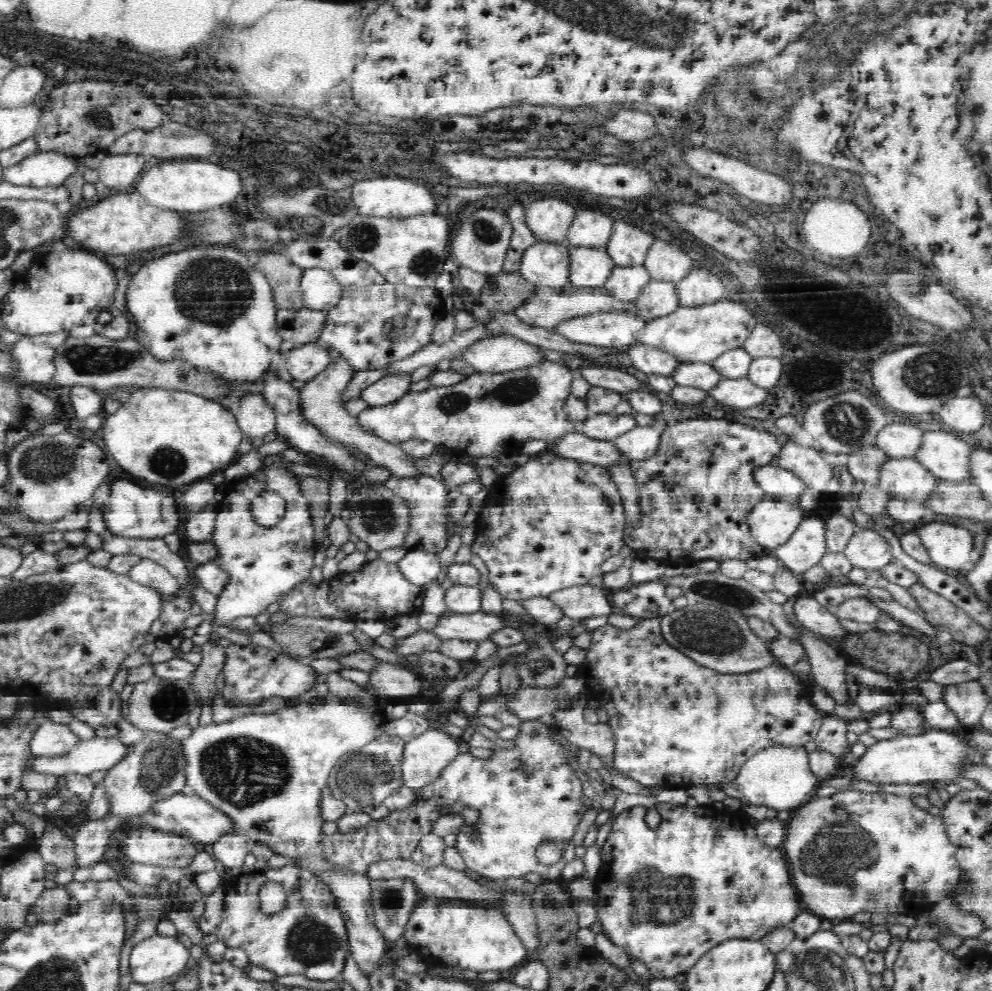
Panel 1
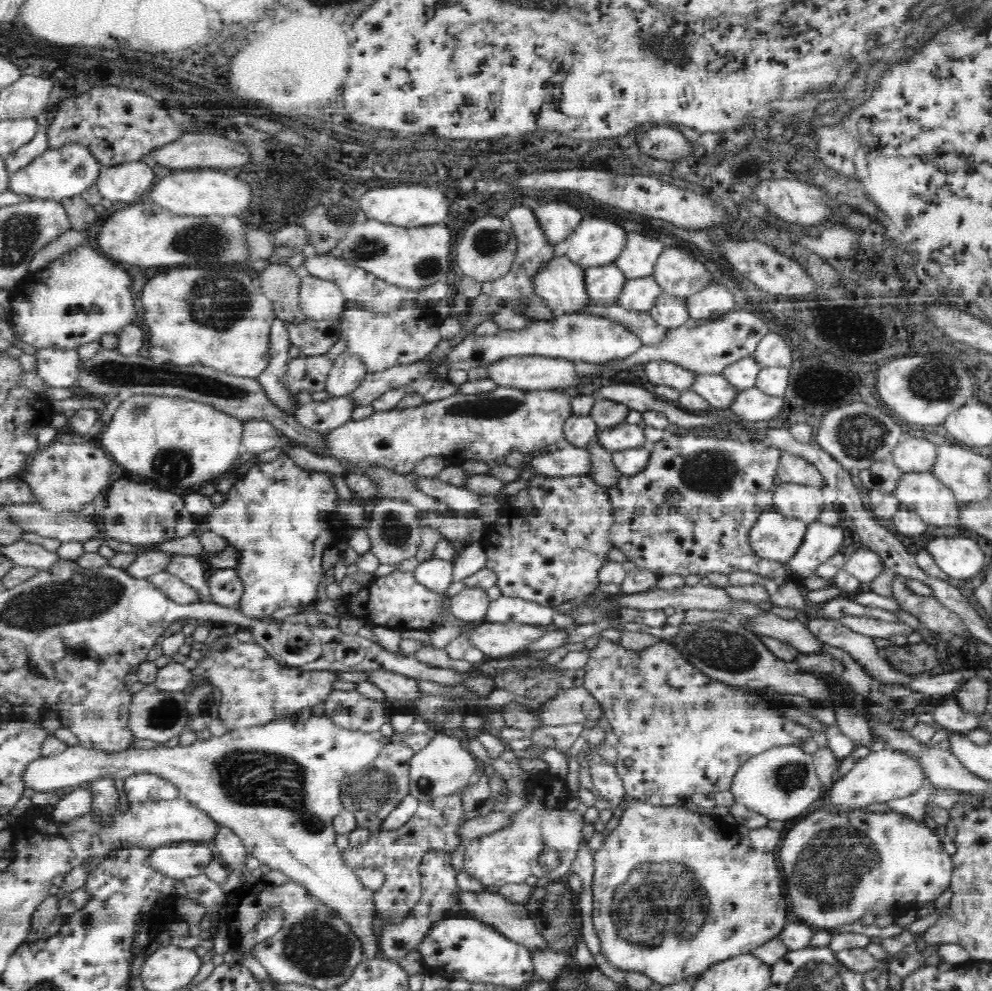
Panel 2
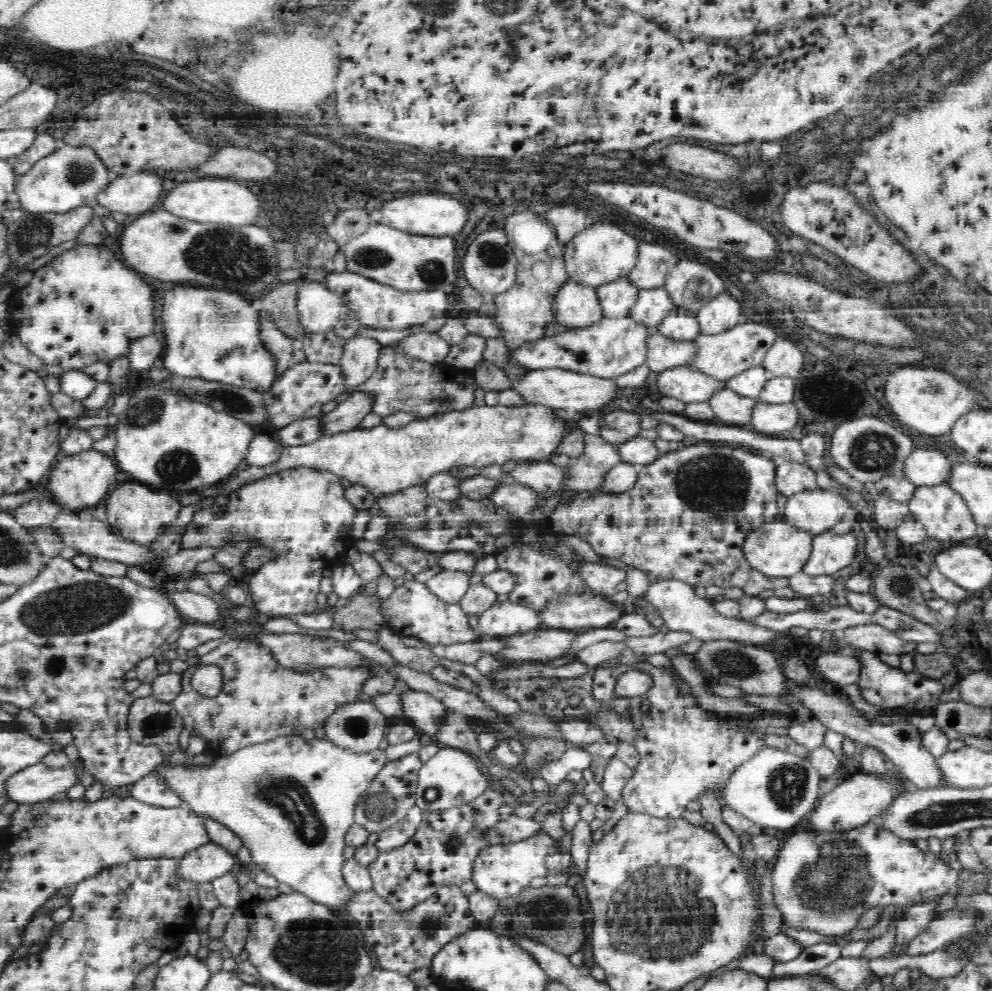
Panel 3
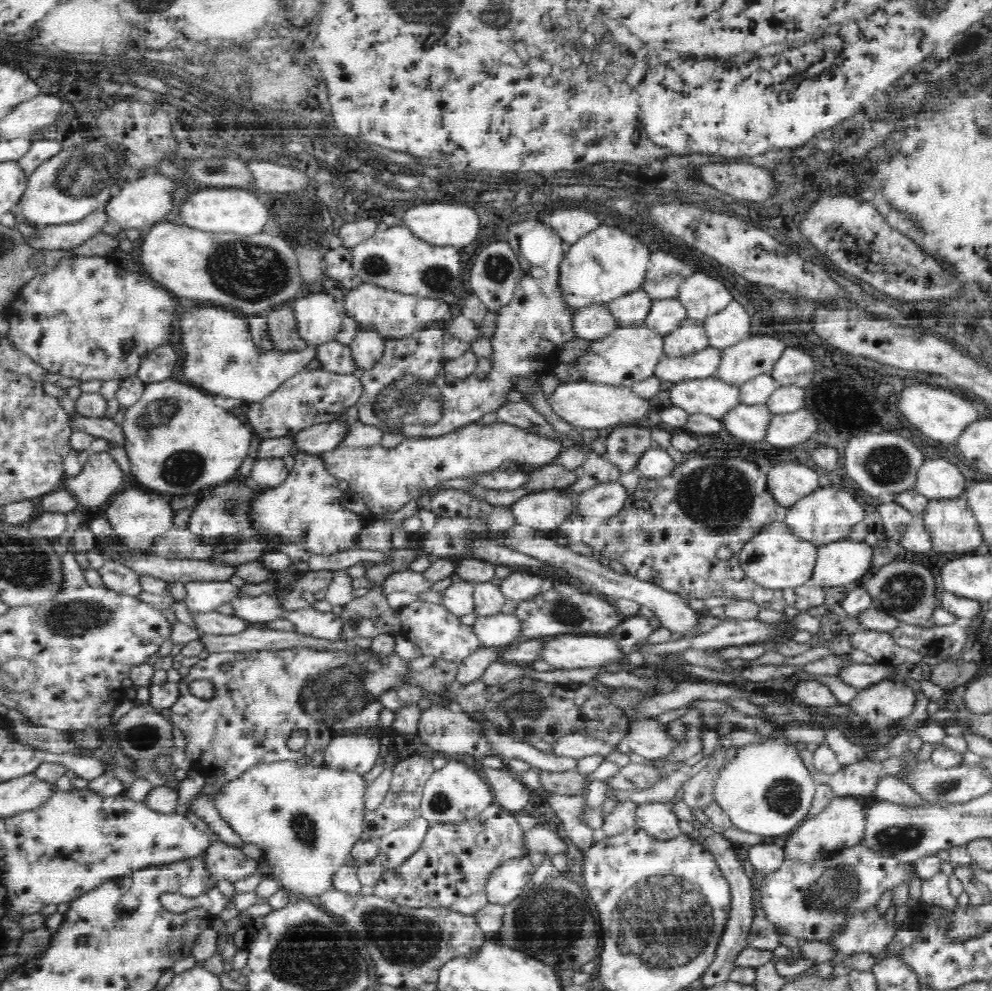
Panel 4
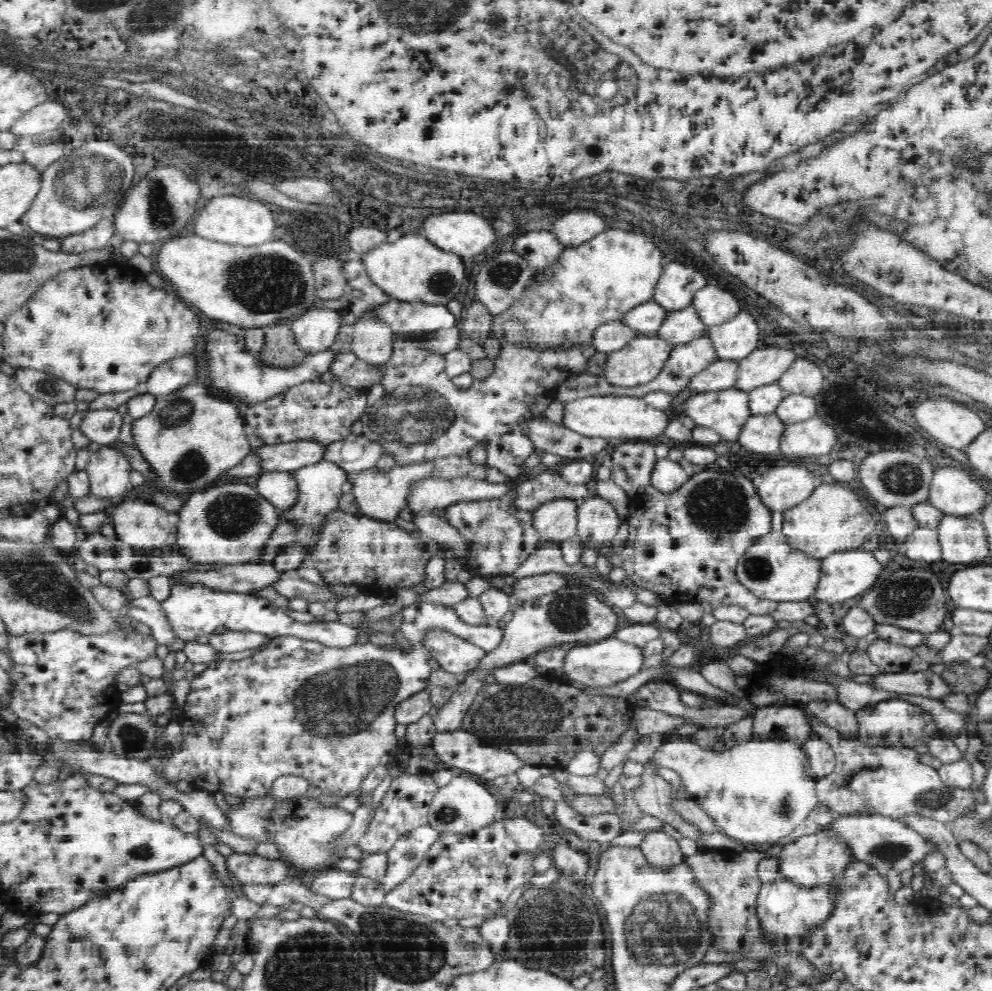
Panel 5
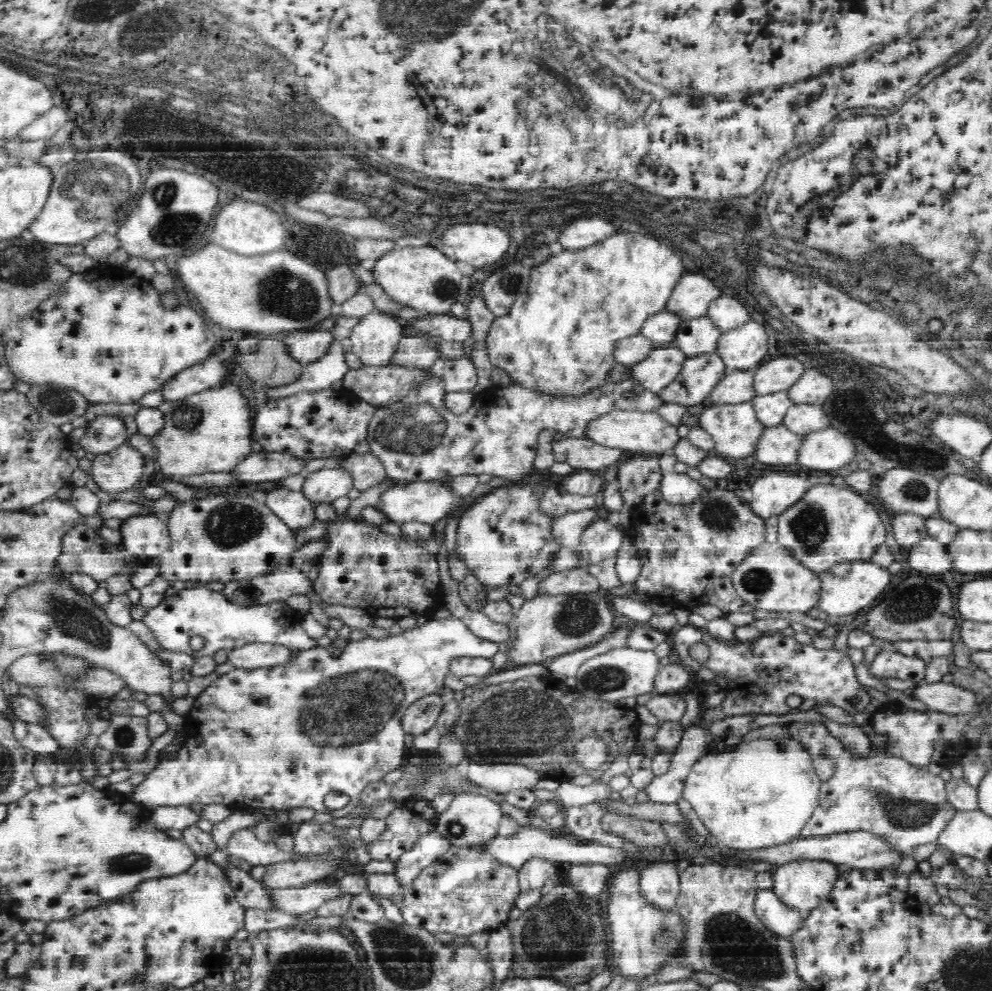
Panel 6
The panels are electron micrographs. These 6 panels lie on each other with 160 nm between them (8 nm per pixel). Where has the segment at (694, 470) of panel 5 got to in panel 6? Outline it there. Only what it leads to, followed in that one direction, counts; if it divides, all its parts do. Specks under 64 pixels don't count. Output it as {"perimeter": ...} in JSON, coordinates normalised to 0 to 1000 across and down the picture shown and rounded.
{"perimeter":[[[675,477],[668,480],[664,495],[672,508],[677,511],[696,511],[711,499],[712,492],[708,486],[700,484],[692,477]]]}

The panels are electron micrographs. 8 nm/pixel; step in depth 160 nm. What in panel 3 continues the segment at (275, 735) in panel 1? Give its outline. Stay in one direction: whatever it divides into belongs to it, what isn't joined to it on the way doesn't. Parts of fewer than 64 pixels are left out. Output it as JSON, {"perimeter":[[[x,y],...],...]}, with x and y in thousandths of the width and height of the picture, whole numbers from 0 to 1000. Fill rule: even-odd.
{"perimeter":[[[288,743],[286,747],[243,755],[238,763],[220,762],[214,766],[215,771],[201,773],[189,769],[184,764],[171,764],[153,780],[164,785],[193,819],[215,825],[237,840],[244,847],[245,854],[252,858],[256,878],[270,880],[280,890],[286,890],[296,899],[341,921],[347,919],[348,910],[358,902],[345,885],[349,868],[345,863],[349,853],[348,844],[358,829],[357,823],[363,809],[369,813],[375,799],[375,786],[391,769],[388,758],[377,756],[373,760],[359,760],[335,751],[329,744],[308,749],[302,743]],[[71,768],[60,775],[50,775],[41,769],[24,774],[6,787],[9,809],[36,811],[55,807],[75,793],[81,785]]]}

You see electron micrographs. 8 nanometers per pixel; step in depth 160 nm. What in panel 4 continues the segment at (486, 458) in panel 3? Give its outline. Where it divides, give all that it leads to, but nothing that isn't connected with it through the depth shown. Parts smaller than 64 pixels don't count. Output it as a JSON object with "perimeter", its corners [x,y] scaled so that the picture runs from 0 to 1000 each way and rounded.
{"perimeter":[[[499,426],[490,431],[477,428],[452,440],[439,443],[411,442],[410,445],[405,445],[396,453],[388,453],[385,449],[370,455],[369,453],[339,453],[325,461],[330,465],[330,471],[335,480],[338,480],[341,485],[349,484],[352,488],[351,494],[364,502],[369,516],[374,517],[378,522],[386,522],[388,519],[395,520],[397,517],[401,517],[413,505],[427,501],[448,484],[460,484],[460,482],[472,482],[476,479],[502,475],[502,471],[508,464],[532,466],[539,471],[554,469],[563,462],[568,453],[569,450],[560,445],[552,445],[518,430]]]}

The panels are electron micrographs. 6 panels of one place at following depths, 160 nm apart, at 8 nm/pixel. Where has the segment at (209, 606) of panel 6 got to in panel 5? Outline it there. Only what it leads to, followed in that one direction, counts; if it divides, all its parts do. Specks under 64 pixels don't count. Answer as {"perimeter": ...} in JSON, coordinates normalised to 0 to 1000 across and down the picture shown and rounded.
{"perimeter":[[[177,585],[173,589],[171,601],[161,609],[163,620],[167,622],[176,646],[200,649],[200,644],[226,637],[260,639],[277,645],[282,643],[298,643],[307,647],[321,647],[333,654],[349,654],[359,648],[361,635],[343,629],[343,627],[329,627],[302,629],[292,623],[288,615],[278,613],[276,608],[266,602],[258,600],[236,599],[212,593],[203,587]]]}

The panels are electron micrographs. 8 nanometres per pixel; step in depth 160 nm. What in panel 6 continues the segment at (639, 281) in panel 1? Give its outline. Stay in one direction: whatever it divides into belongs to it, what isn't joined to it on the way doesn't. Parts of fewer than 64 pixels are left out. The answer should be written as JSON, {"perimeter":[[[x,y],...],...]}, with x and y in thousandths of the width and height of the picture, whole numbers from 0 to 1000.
{"perimeter":[[[716,320],[689,323],[679,349],[693,361],[723,357],[729,333]]]}

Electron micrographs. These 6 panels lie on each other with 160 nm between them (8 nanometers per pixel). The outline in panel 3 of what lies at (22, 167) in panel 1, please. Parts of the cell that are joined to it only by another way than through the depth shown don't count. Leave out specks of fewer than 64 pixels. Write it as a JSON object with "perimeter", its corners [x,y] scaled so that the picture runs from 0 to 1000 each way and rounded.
{"perimeter":[[[59,146],[52,155],[35,163],[30,173],[19,179],[15,194],[22,212],[31,217],[64,217],[77,210],[97,205],[97,200],[113,184],[115,177],[102,159],[87,146]]]}

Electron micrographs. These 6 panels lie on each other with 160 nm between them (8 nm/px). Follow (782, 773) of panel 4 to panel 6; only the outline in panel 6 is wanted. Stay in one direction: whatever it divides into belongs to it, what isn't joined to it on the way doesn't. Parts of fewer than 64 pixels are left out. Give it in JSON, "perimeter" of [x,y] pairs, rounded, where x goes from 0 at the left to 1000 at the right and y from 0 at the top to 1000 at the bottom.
{"perimeter":[[[718,755],[698,775],[690,794],[690,806],[698,812],[722,851],[741,858],[765,859],[805,846],[807,838],[827,813],[829,790],[813,757],[742,759],[740,756]]]}

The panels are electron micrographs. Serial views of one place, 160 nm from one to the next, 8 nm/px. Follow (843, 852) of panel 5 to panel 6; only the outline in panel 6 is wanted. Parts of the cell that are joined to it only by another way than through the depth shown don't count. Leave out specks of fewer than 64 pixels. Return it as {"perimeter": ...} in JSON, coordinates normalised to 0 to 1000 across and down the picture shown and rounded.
{"perimeter":[[[821,869],[796,871],[784,875],[779,881],[778,899],[792,917],[806,921],[806,926],[810,928],[839,900],[845,887],[844,874],[839,871]]]}

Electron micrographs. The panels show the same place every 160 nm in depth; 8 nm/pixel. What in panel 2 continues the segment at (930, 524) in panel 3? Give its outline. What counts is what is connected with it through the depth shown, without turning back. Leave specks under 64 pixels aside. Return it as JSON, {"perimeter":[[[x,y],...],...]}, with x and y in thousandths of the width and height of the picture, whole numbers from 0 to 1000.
{"perimeter":[[[910,476],[899,497],[909,513],[921,517],[935,530],[972,533],[967,526],[968,506],[939,476]]]}

